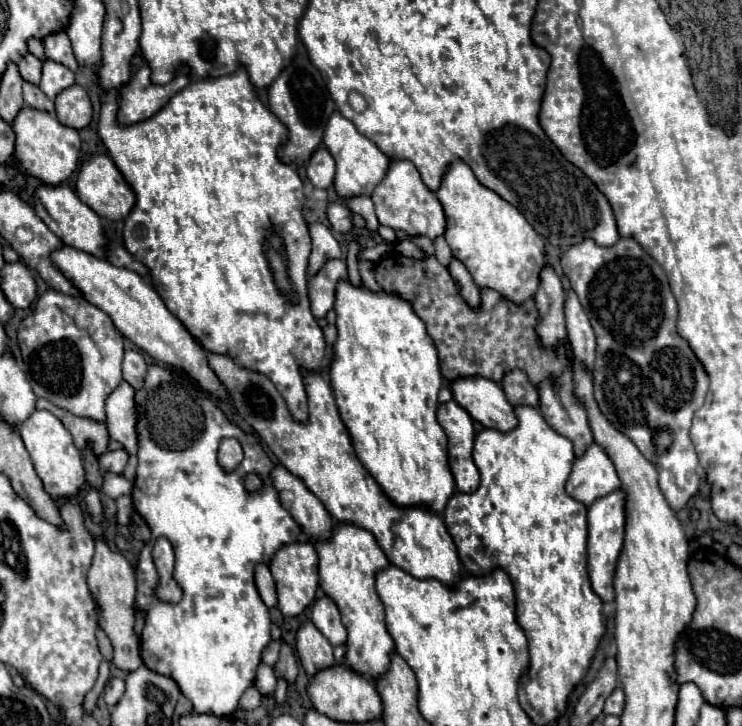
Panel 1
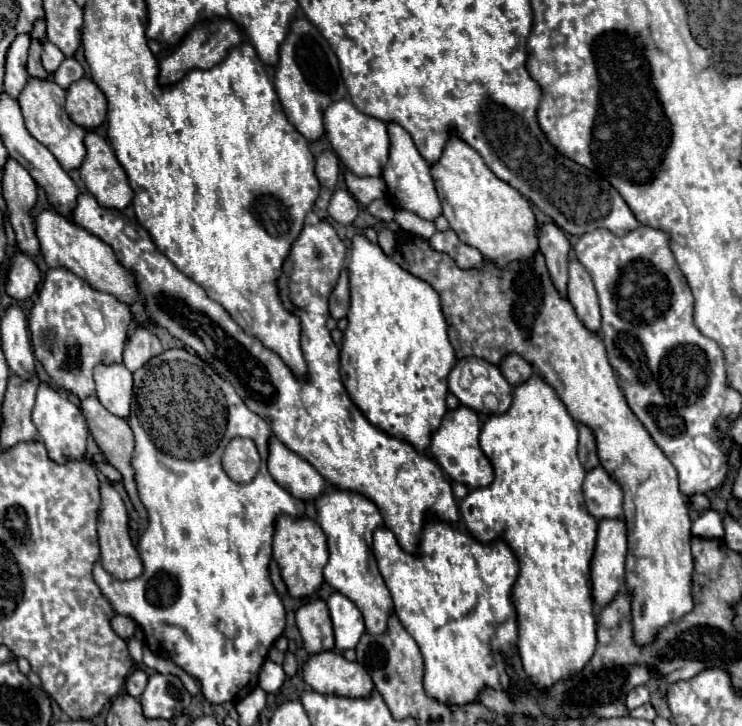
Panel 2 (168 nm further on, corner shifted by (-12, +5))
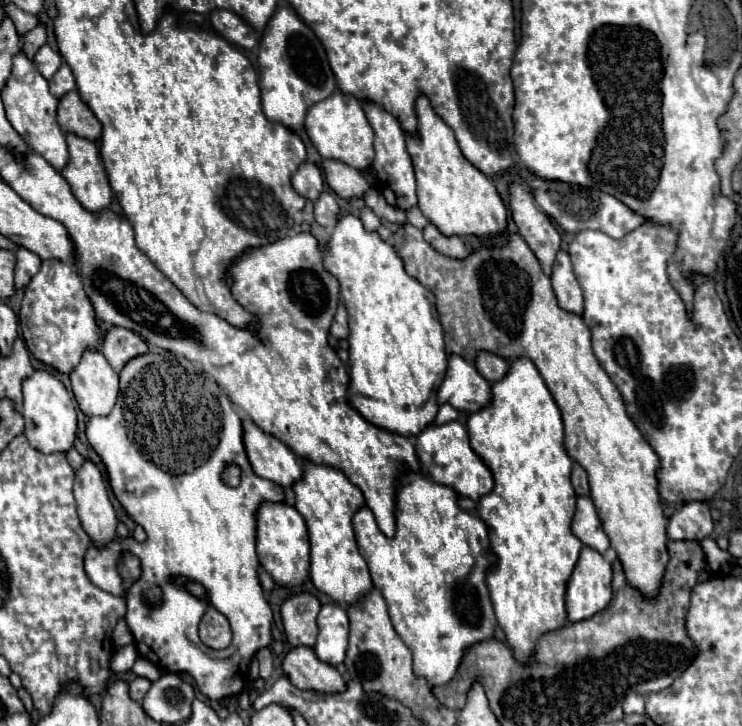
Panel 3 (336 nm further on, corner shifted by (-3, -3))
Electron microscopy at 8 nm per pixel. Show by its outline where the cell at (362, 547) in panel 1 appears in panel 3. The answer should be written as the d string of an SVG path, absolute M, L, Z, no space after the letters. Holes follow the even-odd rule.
M303 462L303 476L293 484L295 508L305 518L311 542L311 580L317 590L331 596L335 602L351 604L355 596L363 596L373 586L367 562L359 554L351 518L363 506L361 490L347 480L347 476L325 464Z

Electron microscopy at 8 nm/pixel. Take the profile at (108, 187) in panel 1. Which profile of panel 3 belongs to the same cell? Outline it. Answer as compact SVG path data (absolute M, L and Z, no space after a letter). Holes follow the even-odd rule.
M67 134L67 146L69 146L69 162L59 174L67 180L73 196L89 212L109 208L113 192L103 162L99 158L97 144L75 134Z

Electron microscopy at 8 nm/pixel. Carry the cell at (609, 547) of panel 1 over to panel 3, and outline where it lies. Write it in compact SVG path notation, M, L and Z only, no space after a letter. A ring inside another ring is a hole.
M583 546L577 566L567 582L567 622L575 624L603 612L611 600L611 564L595 550Z

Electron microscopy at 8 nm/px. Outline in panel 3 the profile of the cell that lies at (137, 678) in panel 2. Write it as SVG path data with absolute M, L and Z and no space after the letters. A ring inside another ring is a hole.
M135 678L129 686L129 696L135 700L135 702L141 702L147 694L147 690L151 688L151 682L147 678Z

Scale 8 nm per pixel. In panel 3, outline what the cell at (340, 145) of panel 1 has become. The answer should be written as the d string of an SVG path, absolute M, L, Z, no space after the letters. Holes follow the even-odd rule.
M335 90L329 98L313 104L305 116L305 132L323 158L341 160L357 170L365 170L373 164L373 128L365 118L361 102L351 94Z

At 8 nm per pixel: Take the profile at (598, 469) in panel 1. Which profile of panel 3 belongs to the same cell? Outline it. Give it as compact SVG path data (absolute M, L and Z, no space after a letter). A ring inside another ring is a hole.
M577 498L577 510L571 524L573 534L589 548L597 550L599 554L605 554L609 548L609 538L603 532L601 520L597 516L597 510L593 506L591 498Z

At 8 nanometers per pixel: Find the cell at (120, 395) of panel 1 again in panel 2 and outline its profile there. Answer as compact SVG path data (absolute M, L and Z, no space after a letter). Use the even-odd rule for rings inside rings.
M100 364L94 372L96 380L96 396L100 404L114 416L128 420L130 404L132 404L132 388L134 378L124 364Z

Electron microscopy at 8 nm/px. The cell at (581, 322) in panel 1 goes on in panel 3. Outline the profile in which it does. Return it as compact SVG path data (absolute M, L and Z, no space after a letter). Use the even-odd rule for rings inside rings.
M565 250L557 252L553 272L551 272L551 284L555 290L557 302L563 310L573 314L583 314L583 292L573 274L573 266Z

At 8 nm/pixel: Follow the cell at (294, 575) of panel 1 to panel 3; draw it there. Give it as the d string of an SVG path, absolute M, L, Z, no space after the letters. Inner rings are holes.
M261 502L257 508L257 556L279 586L299 586L309 576L309 536L303 516L285 502Z

